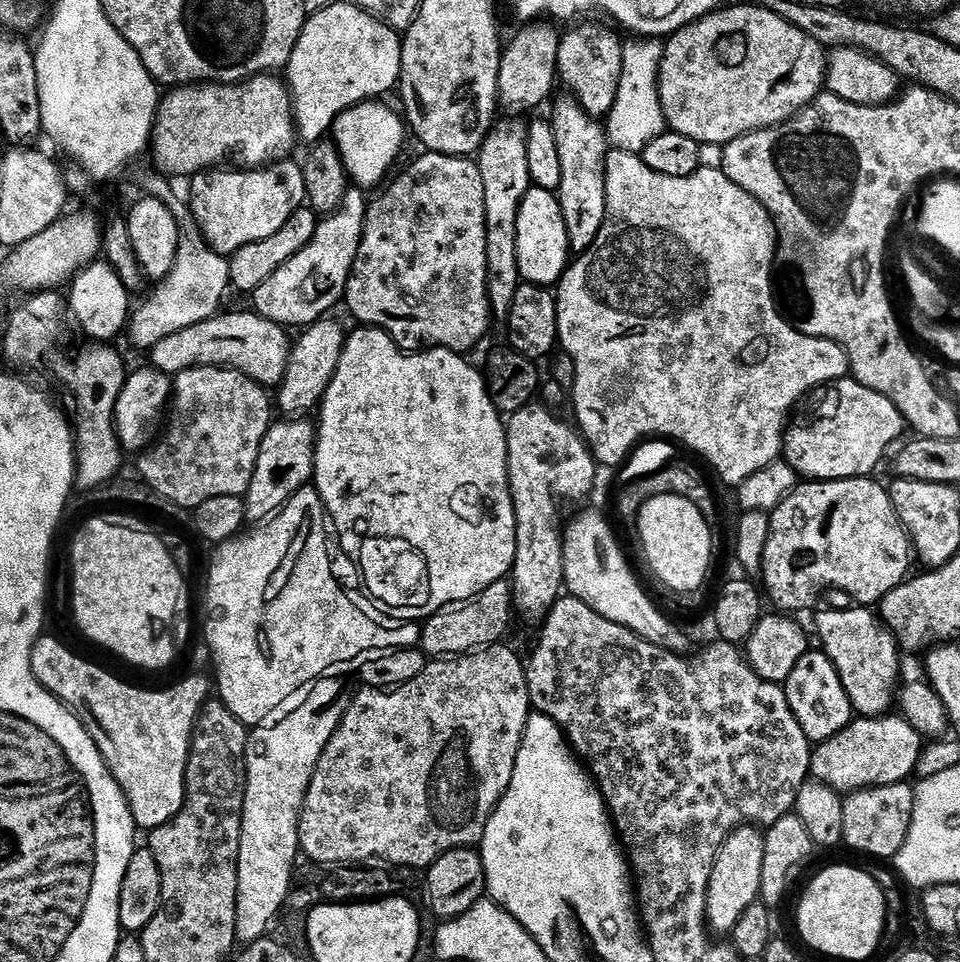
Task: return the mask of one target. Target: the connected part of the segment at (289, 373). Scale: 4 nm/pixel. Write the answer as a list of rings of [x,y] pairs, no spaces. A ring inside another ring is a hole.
[[[332,318],[317,320],[315,324],[309,324],[299,333],[300,337],[295,337],[292,348],[292,356],[288,360],[288,369],[284,375],[283,382],[278,386],[280,392],[280,404],[278,400],[278,408],[284,414],[308,414],[308,411],[315,409],[321,403],[326,394],[326,390],[330,386],[330,382],[334,378],[334,374],[338,370],[338,362],[342,358],[344,343],[346,341],[345,329],[340,329],[338,325],[332,321]]]

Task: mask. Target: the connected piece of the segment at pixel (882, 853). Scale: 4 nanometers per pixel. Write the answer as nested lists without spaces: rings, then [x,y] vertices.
[[[908,782],[863,788],[861,792],[851,793],[845,799],[842,810],[844,844],[864,856],[877,856],[880,860],[891,861],[898,854],[898,850],[902,850],[906,834],[910,834],[915,797],[913,785]]]

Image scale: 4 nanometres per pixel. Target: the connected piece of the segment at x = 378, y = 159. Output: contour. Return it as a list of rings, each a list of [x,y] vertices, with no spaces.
[[[373,98],[345,109],[333,121],[330,129],[331,139],[336,145],[349,181],[361,190],[369,190],[375,184],[383,185],[384,175],[391,170],[392,163],[399,158],[400,151],[404,148],[406,124],[401,113],[380,103],[384,102]]]

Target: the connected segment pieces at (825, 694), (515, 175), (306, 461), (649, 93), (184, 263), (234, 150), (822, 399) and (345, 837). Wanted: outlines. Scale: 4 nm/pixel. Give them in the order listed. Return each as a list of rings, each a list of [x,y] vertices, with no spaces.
[[[810,650],[805,654],[798,666],[790,670],[790,678],[784,681],[782,687],[794,718],[798,718],[798,726],[802,726],[810,742],[830,739],[854,719],[850,698],[846,698],[846,690],[842,686],[842,678],[838,678],[838,670],[834,670],[830,658],[822,650]]]
[[[497,119],[478,153],[482,187],[486,189],[486,262],[488,263],[488,304],[493,317],[507,317],[514,294],[522,283],[518,270],[518,206],[533,187],[526,159],[528,124],[520,120]]]
[[[308,418],[280,419],[264,435],[258,462],[254,466],[254,478],[248,493],[243,496],[249,521],[252,522],[263,522],[279,512],[299,488],[305,487],[313,479],[316,471],[317,425],[313,421],[311,424]]]
[[[632,38],[624,44],[622,78],[618,82],[614,106],[606,117],[608,142],[615,151],[643,153],[654,138],[666,131],[660,101],[660,63],[663,57],[664,44],[659,39]]]
[[[185,235],[181,239],[176,251],[174,266],[170,270],[170,274],[166,274],[163,281],[155,285],[156,293],[145,304],[140,304],[137,308],[135,305],[131,309],[126,325],[126,337],[128,336],[129,342],[134,347],[150,350],[154,346],[158,346],[158,342],[162,342],[162,338],[170,338],[170,334],[178,334],[198,322],[209,320],[210,317],[221,311],[220,303],[224,300],[224,291],[229,291],[230,288],[228,260],[205,246],[201,239],[193,236]]]
[[[257,74],[249,76],[243,82],[193,82],[183,86],[176,86],[171,89],[168,97],[166,95],[159,101],[159,108],[156,109],[155,123],[152,126],[150,137],[150,152],[152,150],[152,160],[161,168],[163,175],[168,178],[172,176],[185,176],[191,178],[201,170],[212,170],[217,167],[219,160],[232,159],[236,166],[243,166],[248,170],[255,170],[261,166],[276,163],[277,160],[283,160],[291,157],[292,147],[298,144],[298,133],[296,131],[296,122],[292,114],[292,97],[289,93],[287,83],[280,80],[276,74]]]
[[[851,378],[833,380],[831,384],[815,389],[803,401],[802,407],[795,413],[787,429],[782,456],[793,471],[809,481],[871,477],[874,473],[872,471],[882,464],[885,445],[894,438],[903,437],[905,432],[906,425],[902,414],[894,406],[894,402],[890,402],[890,398],[862,386]]]
[[[504,642],[490,644],[486,648],[460,654],[455,658],[433,659],[425,663],[422,674],[410,682],[397,684],[391,690],[364,686],[351,697],[348,713],[330,738],[314,770],[314,778],[300,812],[300,847],[309,861],[317,864],[351,864],[353,860],[389,860],[391,864],[424,870],[450,850],[479,845],[496,803],[504,797],[504,791],[510,786],[510,778],[514,778],[514,762],[518,758],[524,727],[532,708],[525,661],[522,656],[520,660],[519,654],[506,645]]]

